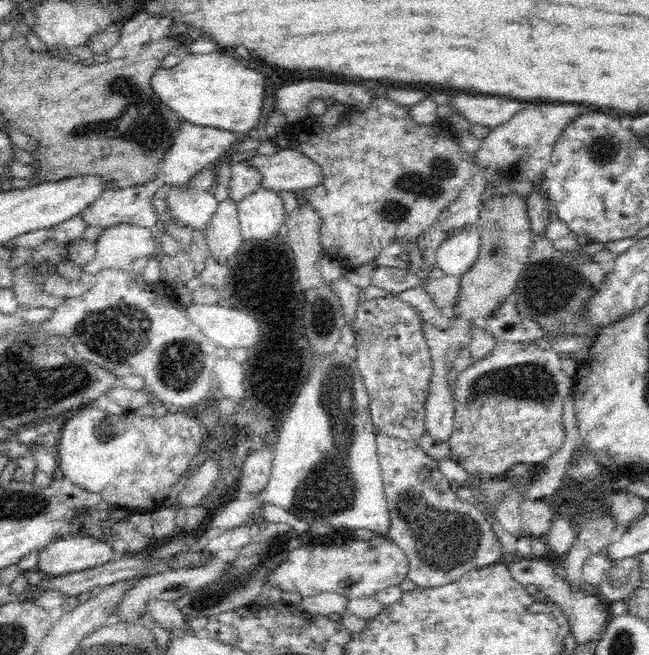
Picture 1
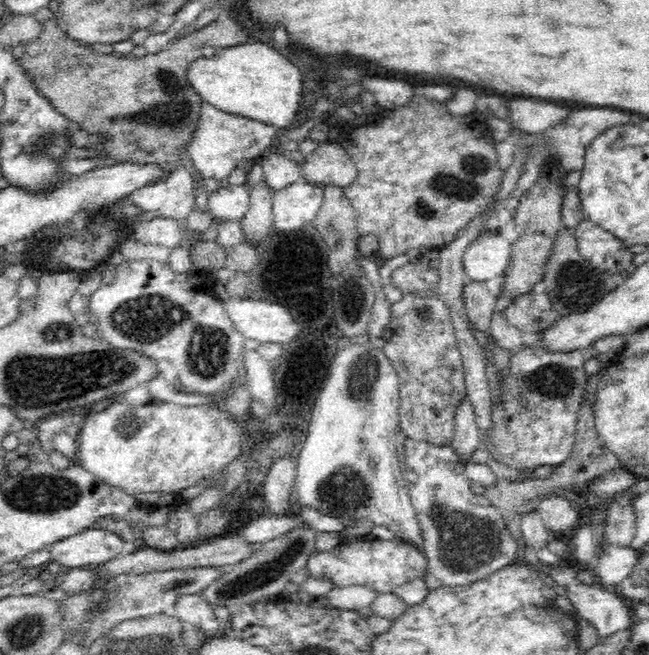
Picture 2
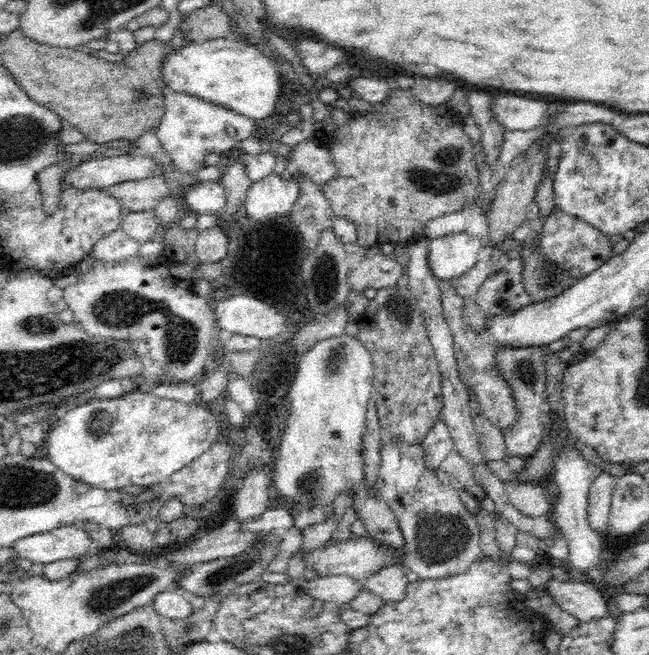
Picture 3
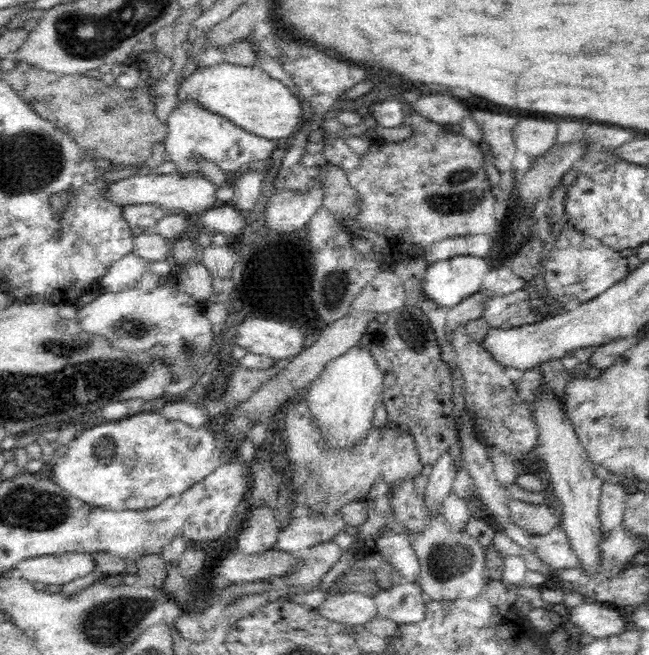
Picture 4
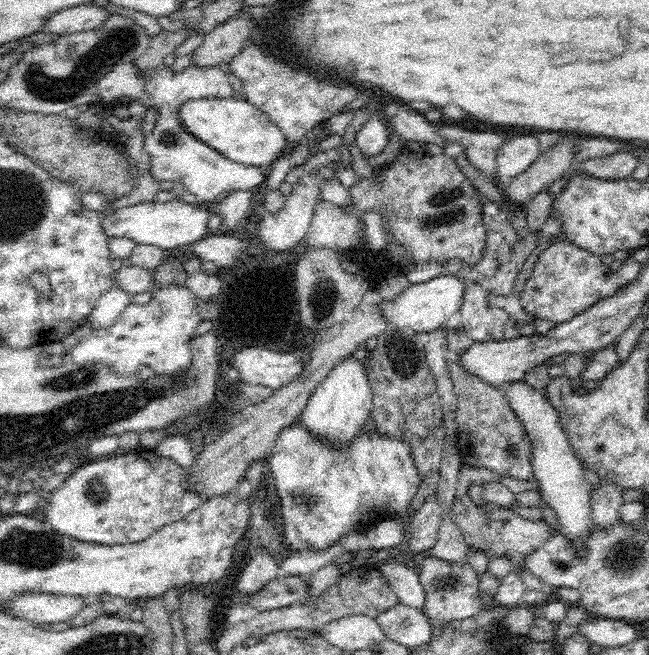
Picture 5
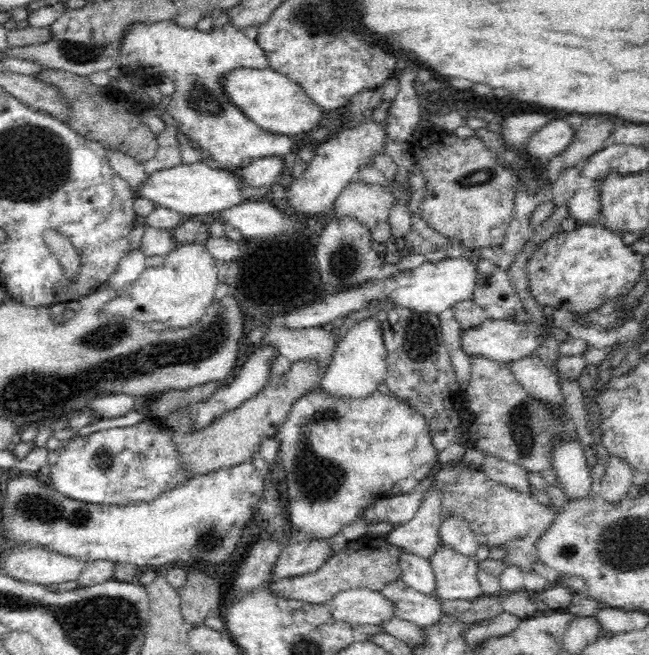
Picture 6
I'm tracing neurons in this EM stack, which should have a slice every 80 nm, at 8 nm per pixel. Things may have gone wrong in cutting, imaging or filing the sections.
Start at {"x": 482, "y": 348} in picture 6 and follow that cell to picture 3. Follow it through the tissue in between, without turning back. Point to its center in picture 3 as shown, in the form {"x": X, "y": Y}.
{"x": 619, "y": 287}

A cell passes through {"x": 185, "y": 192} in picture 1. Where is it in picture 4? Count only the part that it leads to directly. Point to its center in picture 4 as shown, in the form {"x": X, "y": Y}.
{"x": 225, "y": 219}

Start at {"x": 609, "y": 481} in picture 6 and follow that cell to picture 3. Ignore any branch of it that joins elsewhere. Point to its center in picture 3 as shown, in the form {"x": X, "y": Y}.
{"x": 600, "y": 494}

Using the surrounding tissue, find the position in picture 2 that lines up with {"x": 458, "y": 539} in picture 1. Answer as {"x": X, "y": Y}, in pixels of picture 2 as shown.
{"x": 478, "y": 539}

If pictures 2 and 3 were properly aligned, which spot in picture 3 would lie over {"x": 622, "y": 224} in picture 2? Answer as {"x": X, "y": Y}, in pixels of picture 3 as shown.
{"x": 592, "y": 217}

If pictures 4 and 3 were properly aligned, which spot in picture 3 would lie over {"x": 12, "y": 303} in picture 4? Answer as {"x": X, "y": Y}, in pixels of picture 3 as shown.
{"x": 5, "y": 280}

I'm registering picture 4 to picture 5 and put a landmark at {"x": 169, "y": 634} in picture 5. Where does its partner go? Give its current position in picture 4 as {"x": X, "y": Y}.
{"x": 170, "y": 600}

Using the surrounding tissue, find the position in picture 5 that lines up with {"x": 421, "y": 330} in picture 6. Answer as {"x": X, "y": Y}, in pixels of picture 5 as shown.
{"x": 406, "y": 352}

